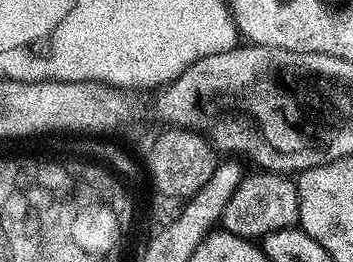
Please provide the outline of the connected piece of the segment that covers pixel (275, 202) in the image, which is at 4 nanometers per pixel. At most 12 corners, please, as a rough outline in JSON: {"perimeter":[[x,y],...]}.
{"perimeter":[[243,175],[225,231],[255,242],[298,224],[297,183]]}

